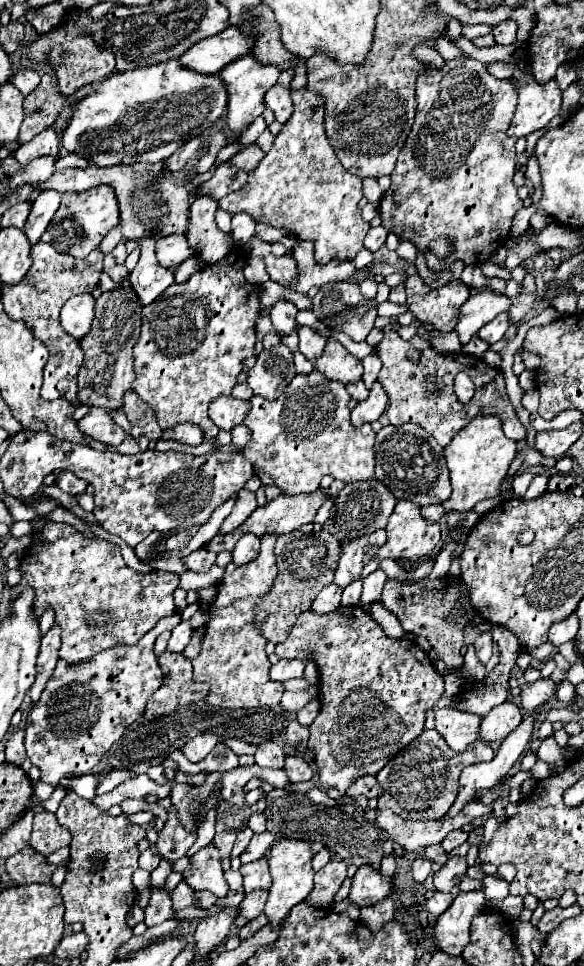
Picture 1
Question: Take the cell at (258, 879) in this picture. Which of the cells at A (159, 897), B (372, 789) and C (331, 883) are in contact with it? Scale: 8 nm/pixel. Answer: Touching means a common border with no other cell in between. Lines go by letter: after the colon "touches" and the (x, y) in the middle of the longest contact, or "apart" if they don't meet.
A: apart
B: apart
C: apart

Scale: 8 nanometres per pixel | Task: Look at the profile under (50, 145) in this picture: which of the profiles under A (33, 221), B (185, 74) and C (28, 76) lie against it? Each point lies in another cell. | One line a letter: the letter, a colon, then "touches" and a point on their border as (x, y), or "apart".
A: apart
B: touches (61, 144)
C: apart

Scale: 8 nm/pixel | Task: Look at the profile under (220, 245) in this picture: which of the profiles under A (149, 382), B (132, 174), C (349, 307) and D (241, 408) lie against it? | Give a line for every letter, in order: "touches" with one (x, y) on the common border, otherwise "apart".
A: touches (220, 259)
B: touches (188, 215)
C: apart
D: apart

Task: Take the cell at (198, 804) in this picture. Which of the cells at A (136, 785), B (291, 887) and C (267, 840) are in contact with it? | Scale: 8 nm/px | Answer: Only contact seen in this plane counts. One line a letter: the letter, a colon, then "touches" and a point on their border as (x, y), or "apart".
A: touches (169, 790)
B: apart
C: apart

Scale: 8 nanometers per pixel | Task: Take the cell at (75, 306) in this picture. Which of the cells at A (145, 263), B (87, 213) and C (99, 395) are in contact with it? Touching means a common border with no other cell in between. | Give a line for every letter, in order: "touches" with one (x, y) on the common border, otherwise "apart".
A: apart
B: apart
C: touches (91, 322)

